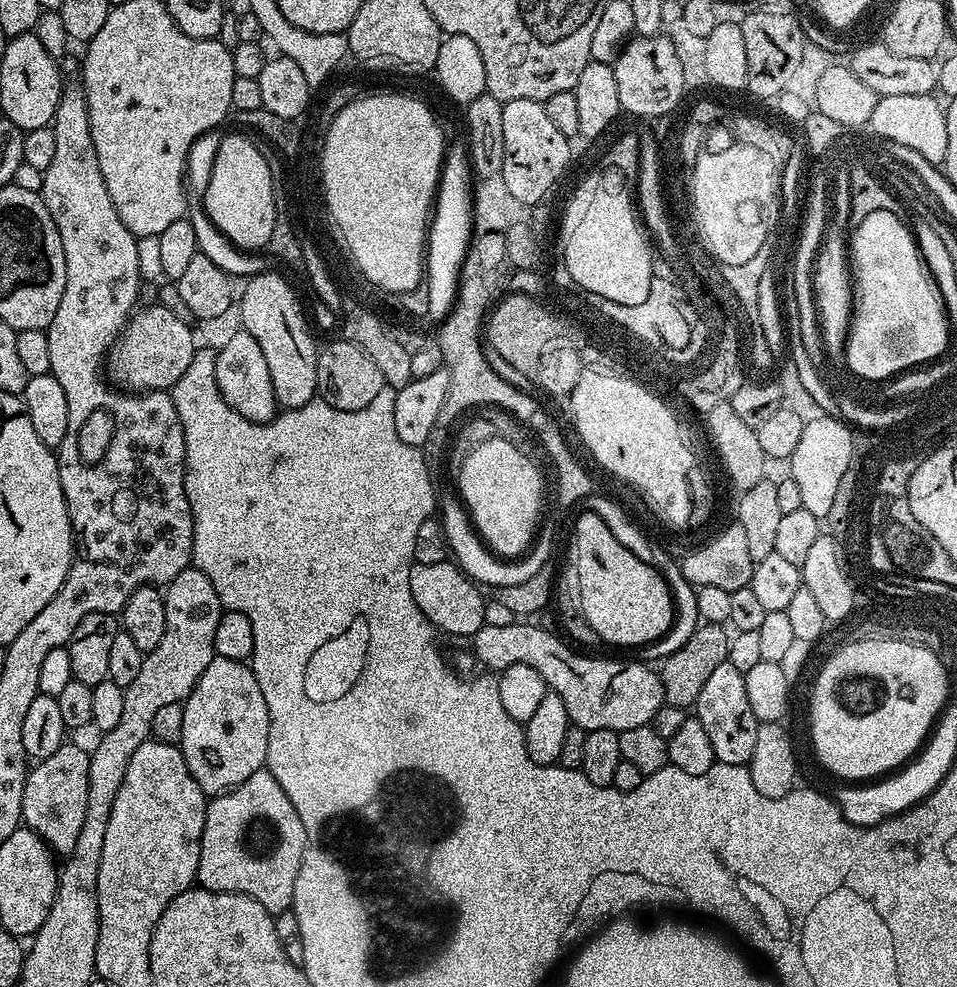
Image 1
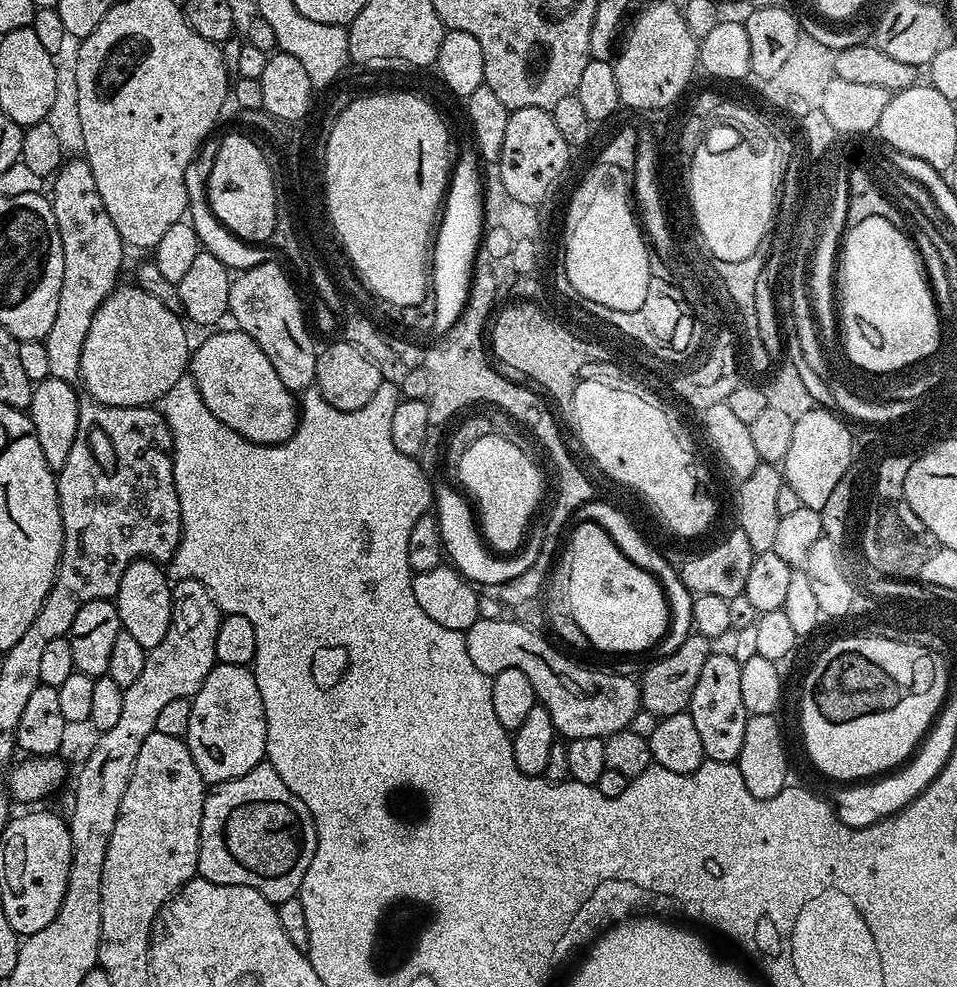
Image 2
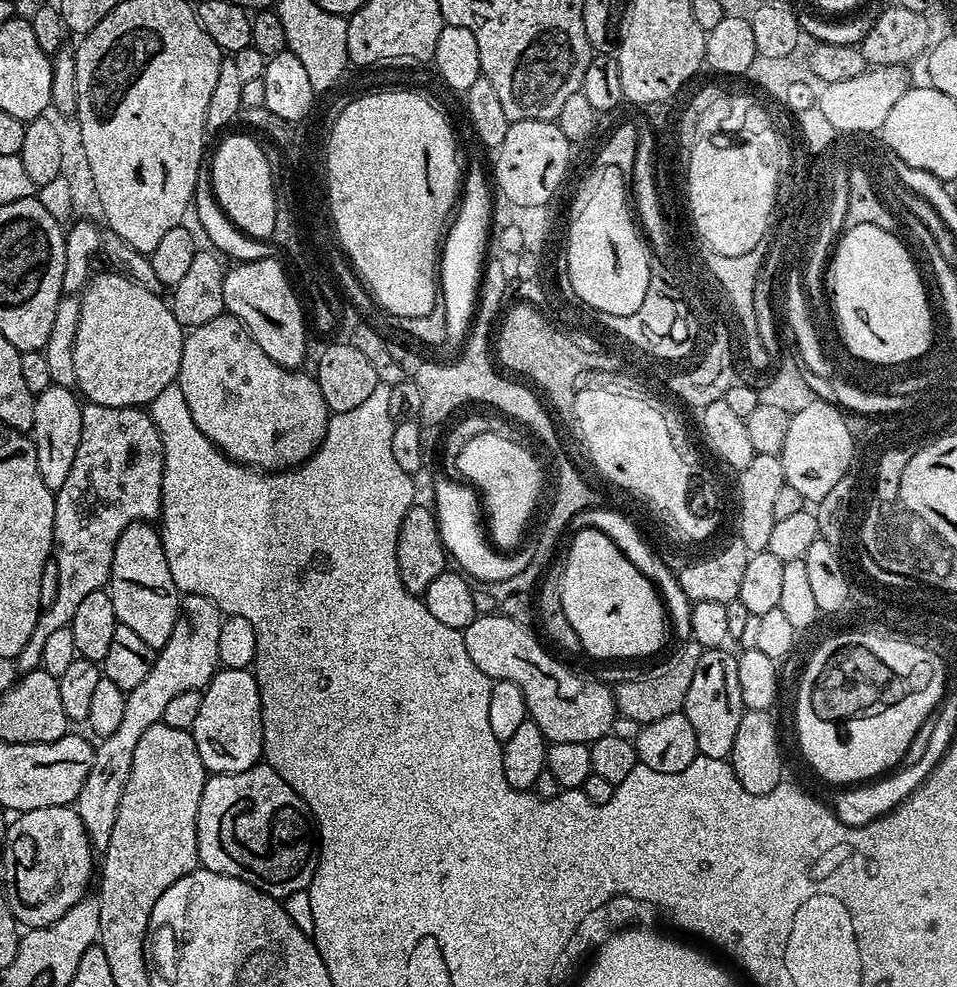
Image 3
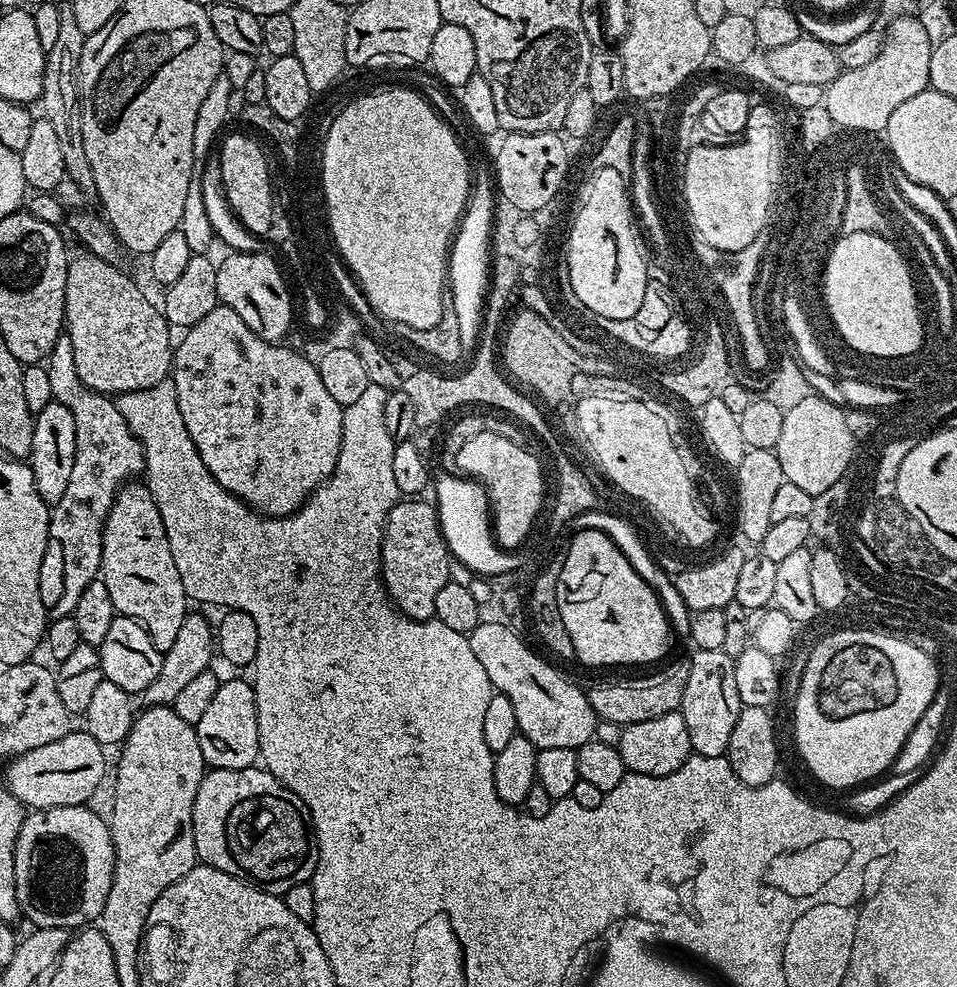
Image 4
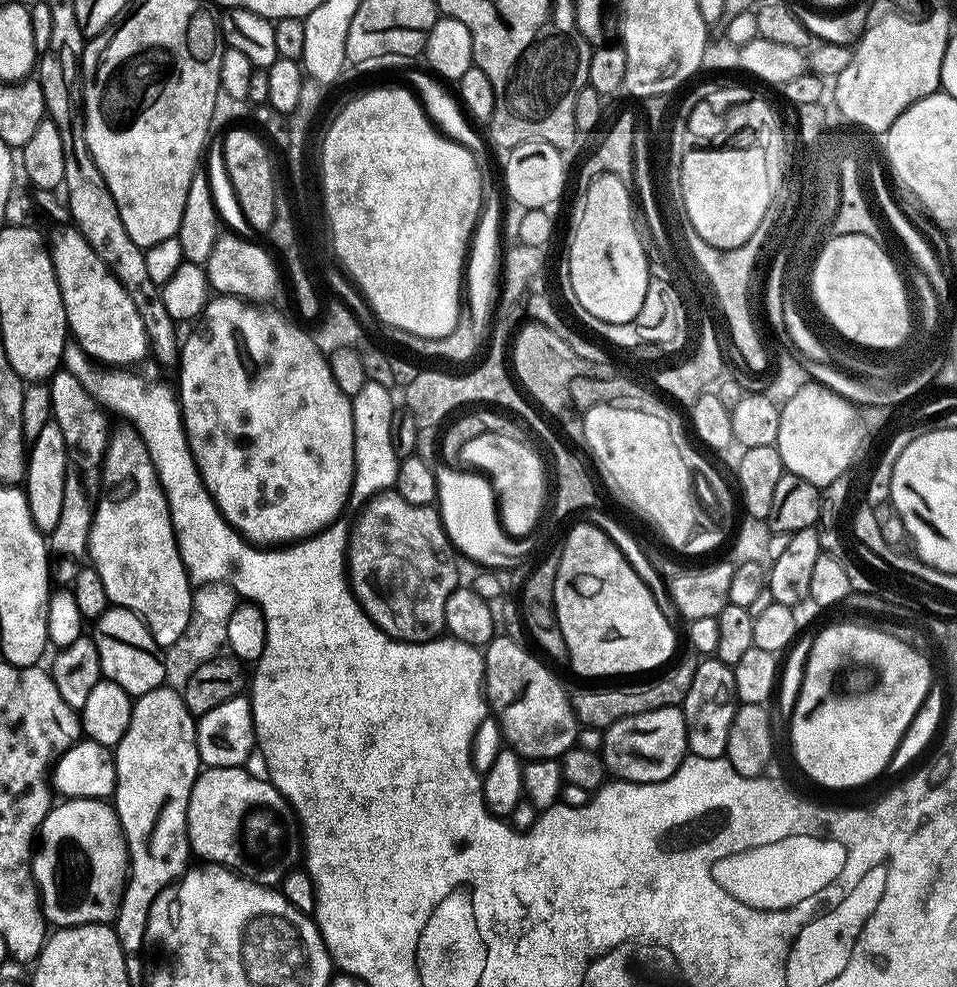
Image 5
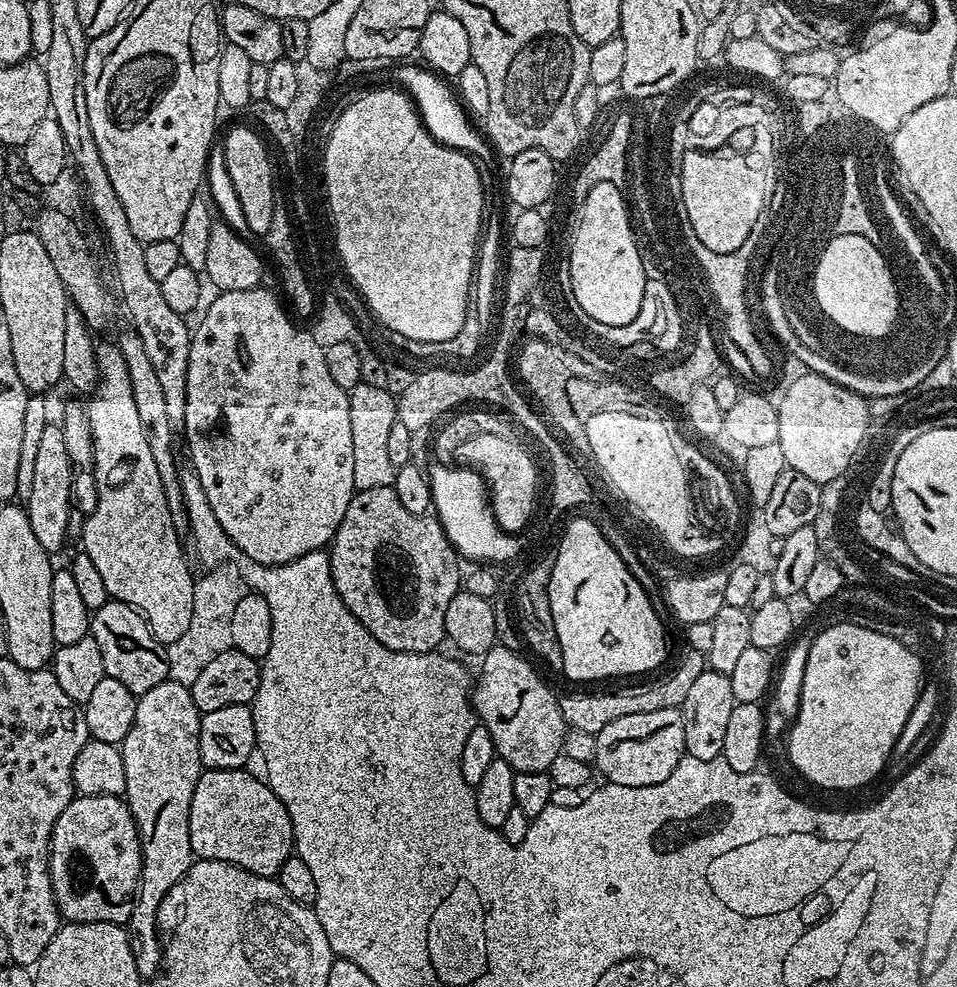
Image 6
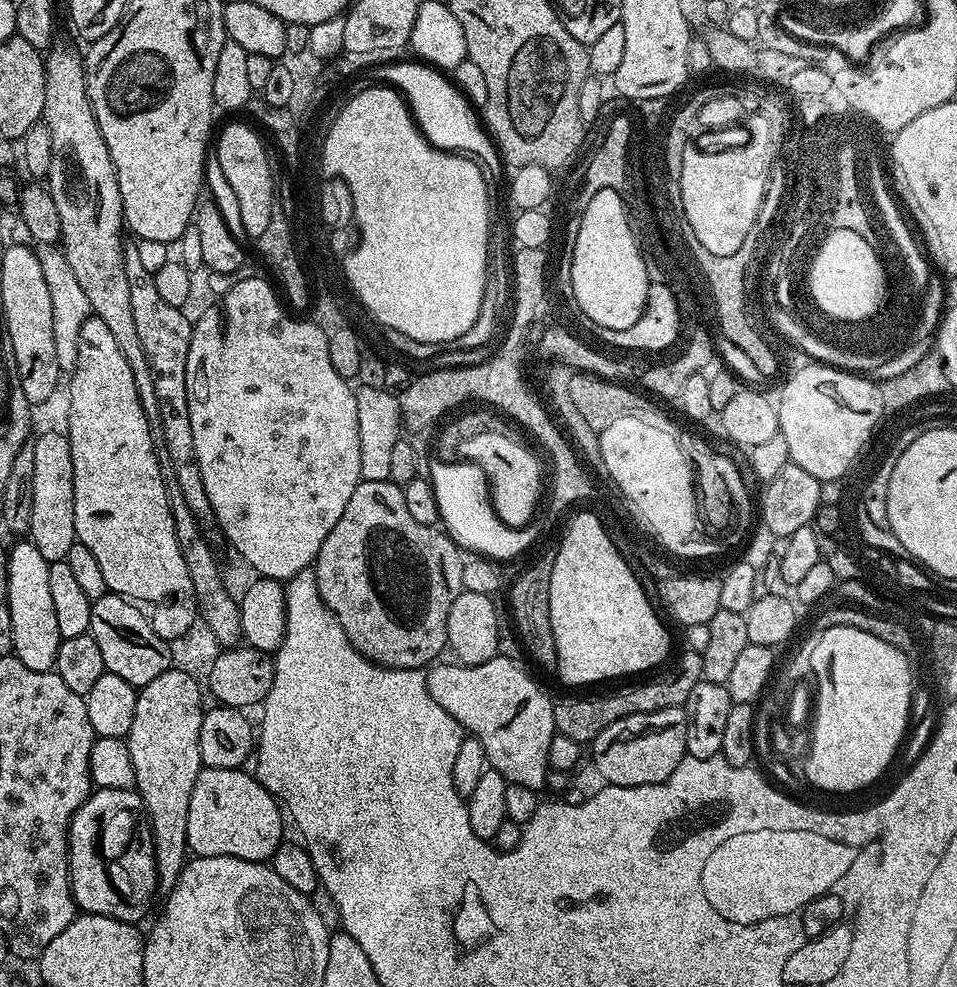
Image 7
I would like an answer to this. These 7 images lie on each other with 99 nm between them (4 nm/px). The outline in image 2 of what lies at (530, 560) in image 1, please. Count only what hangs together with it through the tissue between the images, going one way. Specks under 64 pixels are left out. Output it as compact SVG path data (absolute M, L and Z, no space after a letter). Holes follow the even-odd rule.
M453 475L451 479L452 481L444 480L438 484L434 492L434 508L440 522L440 537L444 539L444 547L450 560L452 556L451 563L461 576L475 583L500 583L518 577L518 574L522 574L537 558L543 544L543 531L529 531L520 547L511 554L497 554L489 550L478 527L478 502L471 500L470 490L463 485L460 476Z

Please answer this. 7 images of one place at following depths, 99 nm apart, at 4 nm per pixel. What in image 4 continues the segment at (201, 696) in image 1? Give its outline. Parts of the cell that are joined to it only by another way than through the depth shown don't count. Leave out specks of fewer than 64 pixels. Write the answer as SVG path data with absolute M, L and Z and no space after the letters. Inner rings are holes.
M227 680L221 683L214 702L206 714L195 724L198 746L202 746L205 765L212 768L251 768L260 755L258 742L258 714L256 713L256 689L244 680Z

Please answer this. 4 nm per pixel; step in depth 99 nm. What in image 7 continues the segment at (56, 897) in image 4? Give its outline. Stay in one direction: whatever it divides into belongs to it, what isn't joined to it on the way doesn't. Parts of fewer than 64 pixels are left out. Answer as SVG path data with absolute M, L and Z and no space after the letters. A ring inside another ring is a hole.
M96 788L88 801L72 816L72 824L68 827L68 877L72 879L72 897L76 900L77 909L81 913L93 916L109 916L127 924L139 925L140 919L148 912L152 904L152 895L157 895L158 881L156 878L156 851L152 841L152 826L144 811L144 799L132 788Z

